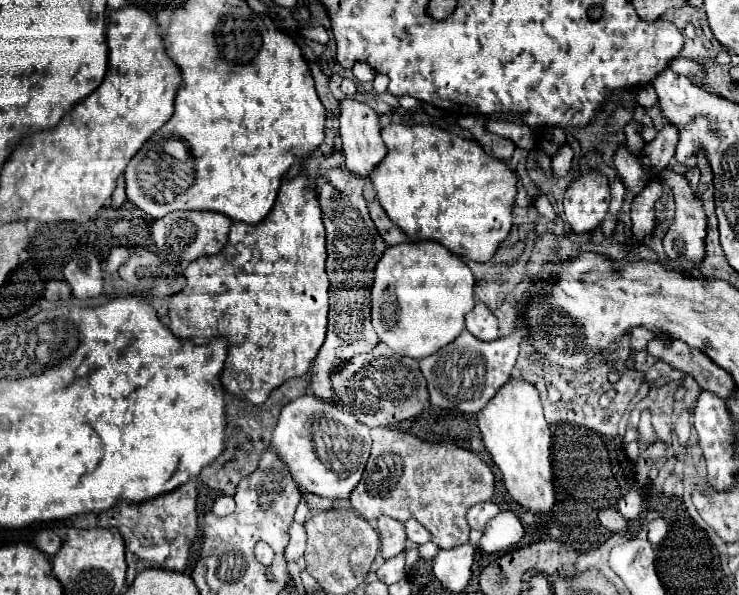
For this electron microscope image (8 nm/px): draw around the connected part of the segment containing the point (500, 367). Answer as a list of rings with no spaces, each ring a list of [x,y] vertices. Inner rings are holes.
[[[522,313],[516,321],[516,331],[510,337],[502,337],[496,341],[480,341],[468,331],[462,331],[450,345],[446,345],[440,353],[420,359],[420,371],[426,377],[430,405],[440,409],[456,409],[462,413],[480,413],[486,403],[496,395],[496,391],[506,385],[510,379],[510,371],[516,363],[520,343],[528,339],[526,325],[522,321]]]

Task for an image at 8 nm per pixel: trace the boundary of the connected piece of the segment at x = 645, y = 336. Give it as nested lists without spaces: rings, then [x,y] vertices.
[[[636,327],[630,331],[630,347],[632,347],[632,355],[646,349],[648,341],[654,339],[654,337],[664,337],[664,335],[654,335],[652,331],[644,329],[644,327]]]

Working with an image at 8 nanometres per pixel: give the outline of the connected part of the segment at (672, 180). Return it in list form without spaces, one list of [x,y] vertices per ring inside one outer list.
[[[664,169],[664,173],[660,173],[660,179],[674,191],[676,197],[676,217],[672,227],[668,229],[666,237],[664,237],[664,249],[668,253],[668,257],[672,257],[672,261],[668,263],[672,269],[690,273],[696,263],[704,257],[704,237],[706,237],[706,215],[702,211],[702,203],[700,199],[692,193],[692,189],[688,187],[688,181],[684,179],[684,175],[672,171],[672,169]]]

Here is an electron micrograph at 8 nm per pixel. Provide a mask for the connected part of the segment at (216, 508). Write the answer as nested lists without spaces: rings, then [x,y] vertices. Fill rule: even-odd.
[[[220,495],[220,497],[216,497],[216,501],[212,505],[212,513],[216,517],[226,517],[228,513],[234,511],[234,507],[236,505],[234,505],[234,499],[230,495]]]

